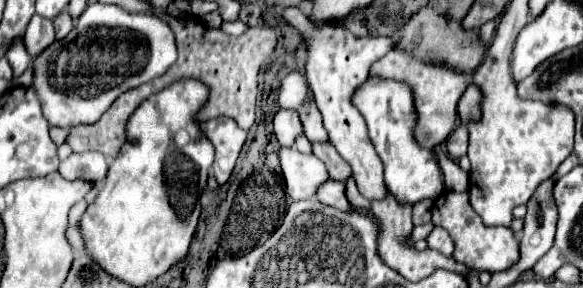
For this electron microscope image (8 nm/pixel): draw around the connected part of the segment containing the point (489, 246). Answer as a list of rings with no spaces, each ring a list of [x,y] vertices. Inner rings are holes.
[[[444,192],[438,202],[436,202],[436,212],[434,212],[434,222],[440,224],[452,240],[456,242],[454,256],[458,262],[462,262],[468,270],[476,272],[504,272],[516,264],[516,260],[510,260],[510,236],[502,240],[502,232],[510,232],[508,226],[484,226],[480,216],[472,210],[468,202],[468,194],[456,194],[456,192]]]

